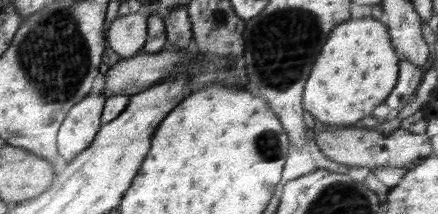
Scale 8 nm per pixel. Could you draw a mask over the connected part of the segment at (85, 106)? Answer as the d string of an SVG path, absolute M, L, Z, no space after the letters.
M103 92L90 94L69 113L59 133L63 164L72 163L94 145L104 124L103 115L108 100Z

